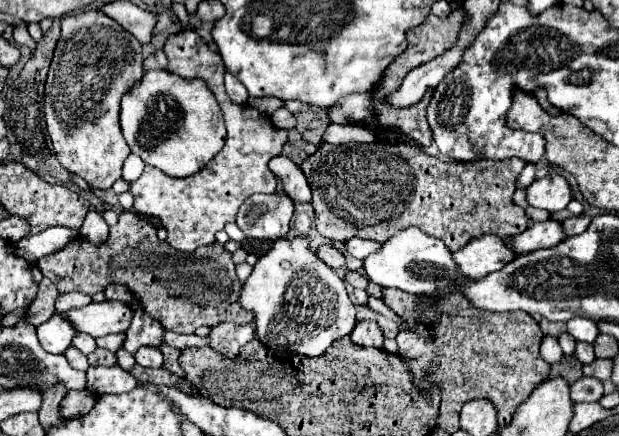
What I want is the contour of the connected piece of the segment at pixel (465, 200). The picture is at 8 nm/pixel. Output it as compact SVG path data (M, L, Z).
M321 144L315 154L311 154L301 170L313 190L313 210L317 232L329 240L345 242L349 238L365 238L373 242L389 240L397 230L407 226L419 226L425 234L439 238L453 252L463 248L471 238L485 234L499 236L501 240L521 234L529 226L529 218L523 208L513 204L517 174L525 168L519 158L509 160L477 160L477 162L455 162L441 160L425 154L413 144Z

